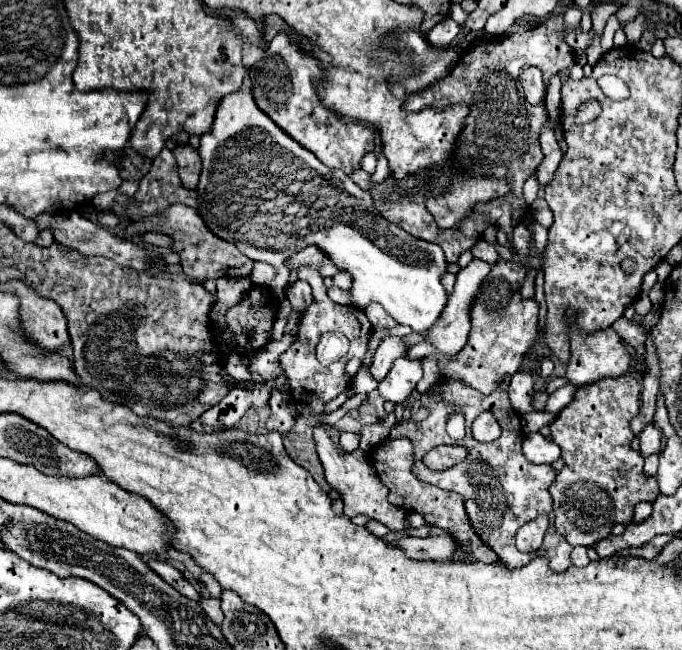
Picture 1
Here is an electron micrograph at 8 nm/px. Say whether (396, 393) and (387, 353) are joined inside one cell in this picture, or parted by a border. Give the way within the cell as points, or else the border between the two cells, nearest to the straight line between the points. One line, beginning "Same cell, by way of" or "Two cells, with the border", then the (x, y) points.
Two cells, with the border (379, 382), (382, 381), (384, 377), (386, 377), (388, 371), (390, 371), (390, 369), (392, 368), (394, 361), (397, 361), (399, 358), (407, 357)

